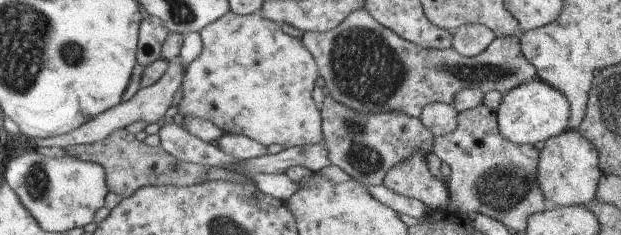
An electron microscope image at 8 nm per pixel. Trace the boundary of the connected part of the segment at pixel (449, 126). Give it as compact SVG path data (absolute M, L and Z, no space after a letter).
M431 103L420 116L423 124L432 130L435 138L455 132L459 123L456 106L449 103Z

